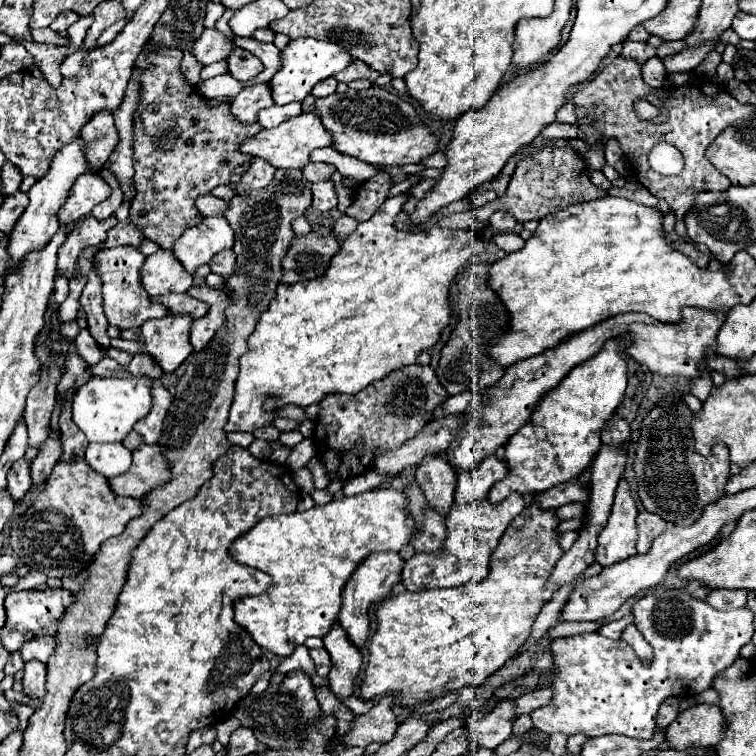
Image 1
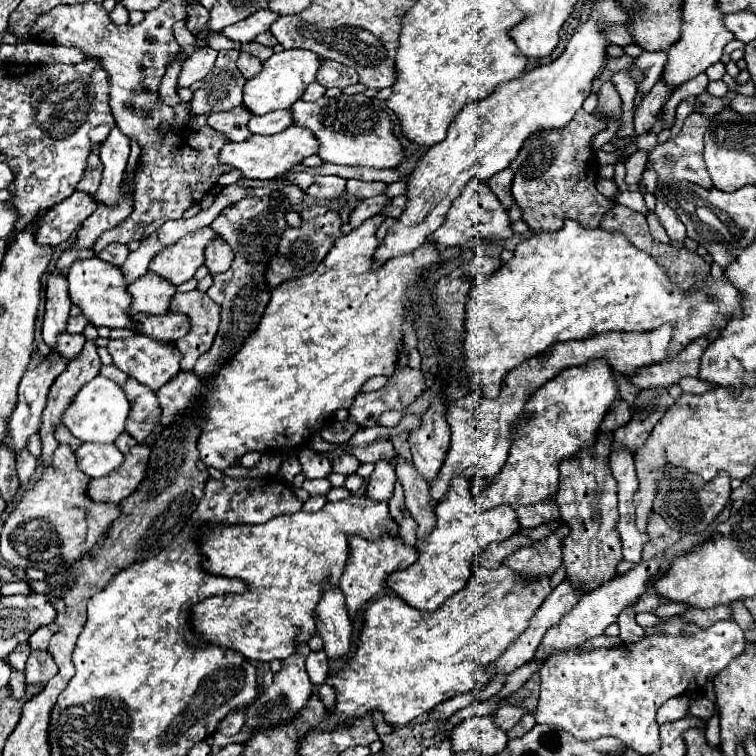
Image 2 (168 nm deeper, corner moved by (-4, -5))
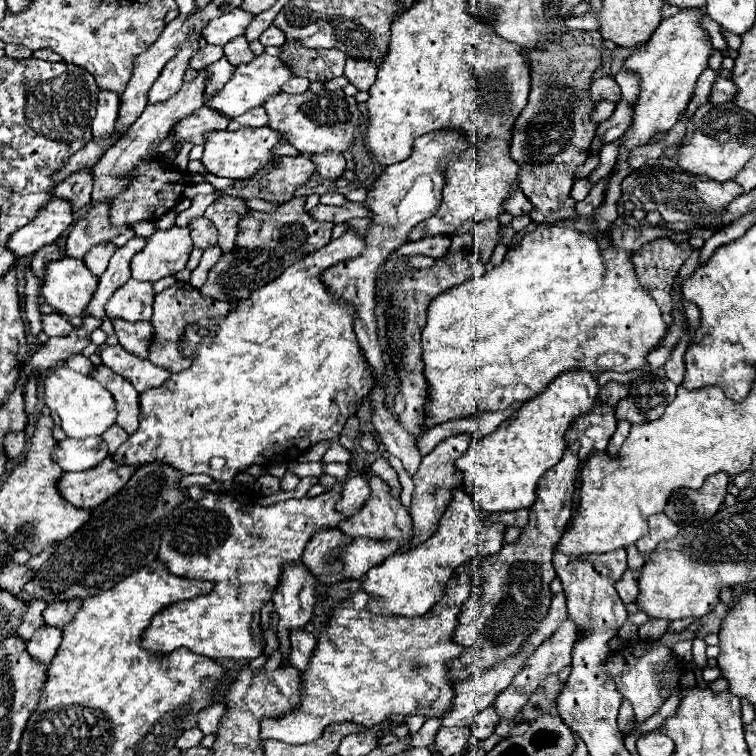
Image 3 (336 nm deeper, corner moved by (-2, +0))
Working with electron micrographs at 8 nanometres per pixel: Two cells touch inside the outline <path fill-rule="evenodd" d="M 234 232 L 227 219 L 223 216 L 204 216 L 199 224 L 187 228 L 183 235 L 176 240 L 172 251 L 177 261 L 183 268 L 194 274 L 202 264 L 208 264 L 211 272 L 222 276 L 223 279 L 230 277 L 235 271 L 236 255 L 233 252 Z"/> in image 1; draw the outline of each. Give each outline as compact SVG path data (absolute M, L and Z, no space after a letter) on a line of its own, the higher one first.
M204 216L199 224L187 228L183 235L179 236L172 251L177 261L192 275L202 264L210 263L212 256L218 255L218 252L232 249L233 243L234 232L227 219L223 216Z
M233 249L222 250L218 255L212 256L208 265L211 267L211 272L222 276L223 279L230 277L235 271L236 255Z

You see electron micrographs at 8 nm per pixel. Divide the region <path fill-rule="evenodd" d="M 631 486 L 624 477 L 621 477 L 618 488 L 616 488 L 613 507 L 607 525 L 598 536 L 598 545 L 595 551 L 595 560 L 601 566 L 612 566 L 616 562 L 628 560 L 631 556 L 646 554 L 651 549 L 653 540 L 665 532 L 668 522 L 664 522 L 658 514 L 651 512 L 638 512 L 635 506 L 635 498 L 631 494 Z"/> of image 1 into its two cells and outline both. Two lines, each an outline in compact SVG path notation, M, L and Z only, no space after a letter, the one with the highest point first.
M621 477L607 525L598 536L595 560L601 566L612 566L638 554L636 550L638 509L631 493L629 482Z
M638 512L636 518L638 526L638 539L636 550L639 554L646 554L651 549L653 540L665 532L668 522L664 522L658 514L651 512Z

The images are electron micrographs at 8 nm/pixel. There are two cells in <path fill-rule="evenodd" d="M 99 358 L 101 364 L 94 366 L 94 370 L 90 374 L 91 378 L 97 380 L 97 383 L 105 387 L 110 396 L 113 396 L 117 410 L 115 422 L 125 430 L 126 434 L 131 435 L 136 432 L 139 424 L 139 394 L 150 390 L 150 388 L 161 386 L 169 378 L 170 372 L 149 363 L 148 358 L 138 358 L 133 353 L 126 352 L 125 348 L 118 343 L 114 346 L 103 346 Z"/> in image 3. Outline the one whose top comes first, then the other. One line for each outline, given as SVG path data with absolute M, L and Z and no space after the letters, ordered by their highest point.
M118 343L103 346L99 358L103 366L116 372L118 376L123 376L140 393L161 386L170 375L165 368L149 363L148 358L138 358L133 353L126 352Z
M103 364L94 366L94 370L90 375L91 378L97 380L98 384L107 389L110 396L113 396L117 410L115 422L119 427L123 428L128 435L136 432L139 424L138 398L140 392L134 390L133 385L125 380L123 376L118 376L116 372L106 368Z

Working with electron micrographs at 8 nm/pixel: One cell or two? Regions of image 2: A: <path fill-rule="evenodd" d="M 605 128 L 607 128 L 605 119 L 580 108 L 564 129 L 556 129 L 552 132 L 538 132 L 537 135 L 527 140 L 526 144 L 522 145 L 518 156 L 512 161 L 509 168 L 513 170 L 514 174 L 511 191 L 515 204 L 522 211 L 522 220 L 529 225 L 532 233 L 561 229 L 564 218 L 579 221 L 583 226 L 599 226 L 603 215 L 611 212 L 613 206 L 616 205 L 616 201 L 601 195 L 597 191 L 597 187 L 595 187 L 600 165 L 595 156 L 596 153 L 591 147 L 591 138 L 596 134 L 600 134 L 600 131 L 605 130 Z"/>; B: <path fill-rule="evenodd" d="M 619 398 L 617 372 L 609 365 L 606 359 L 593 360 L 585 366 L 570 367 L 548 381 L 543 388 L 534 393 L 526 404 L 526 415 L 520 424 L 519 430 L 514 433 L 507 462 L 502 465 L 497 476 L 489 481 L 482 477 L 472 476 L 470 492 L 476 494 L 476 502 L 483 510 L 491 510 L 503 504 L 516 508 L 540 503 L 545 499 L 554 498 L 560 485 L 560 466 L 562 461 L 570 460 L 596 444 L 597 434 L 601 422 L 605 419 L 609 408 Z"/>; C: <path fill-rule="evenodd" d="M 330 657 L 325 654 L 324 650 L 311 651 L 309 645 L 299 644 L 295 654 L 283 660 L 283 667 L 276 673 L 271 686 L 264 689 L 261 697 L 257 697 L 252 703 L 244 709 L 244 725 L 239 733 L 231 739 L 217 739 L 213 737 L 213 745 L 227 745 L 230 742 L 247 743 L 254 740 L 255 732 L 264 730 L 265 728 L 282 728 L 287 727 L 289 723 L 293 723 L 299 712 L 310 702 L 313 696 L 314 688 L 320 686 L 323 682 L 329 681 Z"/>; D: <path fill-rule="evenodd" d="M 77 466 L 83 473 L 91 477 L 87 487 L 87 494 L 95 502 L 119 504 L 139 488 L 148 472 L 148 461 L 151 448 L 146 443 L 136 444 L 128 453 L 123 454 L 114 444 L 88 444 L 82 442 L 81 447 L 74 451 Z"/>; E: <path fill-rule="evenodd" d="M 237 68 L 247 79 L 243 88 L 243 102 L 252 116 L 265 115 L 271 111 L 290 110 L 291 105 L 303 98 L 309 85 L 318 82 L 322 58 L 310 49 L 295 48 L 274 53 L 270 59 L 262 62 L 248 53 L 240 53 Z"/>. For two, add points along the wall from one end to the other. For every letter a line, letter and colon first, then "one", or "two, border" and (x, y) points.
A: one
B: one
C: two, border (311, 651), (306, 657), (305, 668), (308, 678), (314, 687)
D: two, border (125, 454), (122, 465), (116, 471), (105, 476), (91, 478)
E: two, border (262, 62), (262, 70), (247, 80)

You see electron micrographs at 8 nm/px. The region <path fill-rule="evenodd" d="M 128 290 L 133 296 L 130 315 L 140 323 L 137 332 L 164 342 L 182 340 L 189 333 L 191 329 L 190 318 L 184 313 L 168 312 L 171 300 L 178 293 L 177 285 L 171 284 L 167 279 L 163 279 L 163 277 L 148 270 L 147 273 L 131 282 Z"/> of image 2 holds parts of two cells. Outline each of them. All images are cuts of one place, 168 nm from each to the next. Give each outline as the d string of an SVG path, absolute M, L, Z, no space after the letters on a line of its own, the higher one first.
M147 271L128 286L133 303L130 315L145 313L149 315L164 315L168 313L171 300L177 292L177 285L159 277L153 271Z
M168 312L164 315L137 313L133 318L140 323L137 332L164 342L182 340L191 329L191 320L184 313Z

